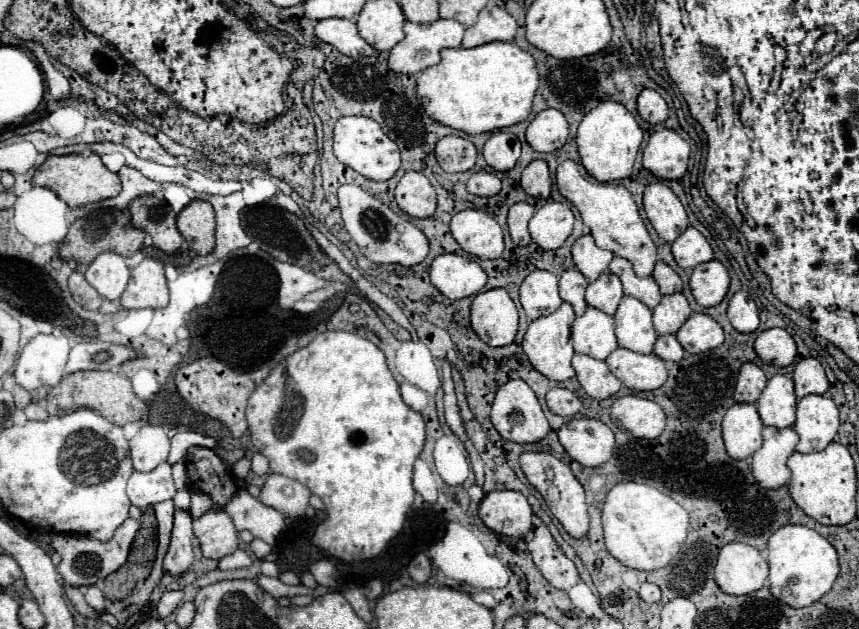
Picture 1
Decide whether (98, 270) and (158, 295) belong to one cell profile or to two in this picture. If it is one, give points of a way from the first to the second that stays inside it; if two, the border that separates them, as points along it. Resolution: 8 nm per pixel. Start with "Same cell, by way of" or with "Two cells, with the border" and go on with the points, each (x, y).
Two cells, with the border (120, 298), (128, 285), (132, 270), (139, 266), (144, 258), (148, 257)

